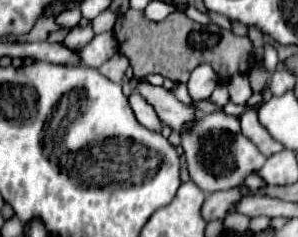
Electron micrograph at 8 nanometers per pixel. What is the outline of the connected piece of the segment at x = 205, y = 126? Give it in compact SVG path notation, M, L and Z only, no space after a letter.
M211 113L205 117L197 117L193 129L181 135L181 147L185 151L187 169L193 183L199 185L205 193L231 189L243 183L247 173L259 169L265 163L265 155L241 133L239 117L225 113Z

